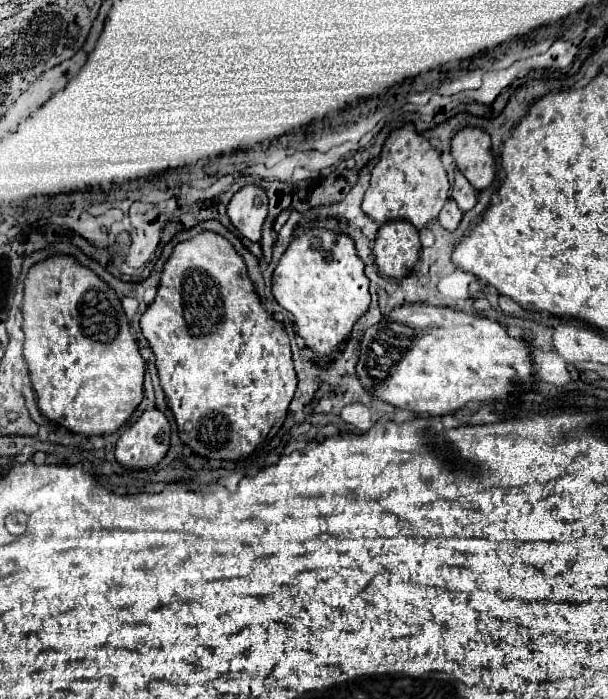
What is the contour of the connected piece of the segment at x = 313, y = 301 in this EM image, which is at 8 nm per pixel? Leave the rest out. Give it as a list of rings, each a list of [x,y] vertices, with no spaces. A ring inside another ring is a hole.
[[[307,229],[303,235],[297,235],[277,263],[271,287],[275,301],[293,315],[295,327],[307,347],[321,357],[329,357],[341,349],[353,325],[365,315],[371,303],[369,279],[355,251],[355,241],[329,229]]]

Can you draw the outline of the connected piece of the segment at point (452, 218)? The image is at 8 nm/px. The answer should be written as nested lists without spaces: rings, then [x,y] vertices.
[[[449,199],[449,201],[445,203],[445,207],[441,209],[437,221],[439,221],[445,229],[453,231],[453,229],[457,229],[461,217],[463,217],[463,211],[457,207],[457,203],[453,203],[453,199]]]

